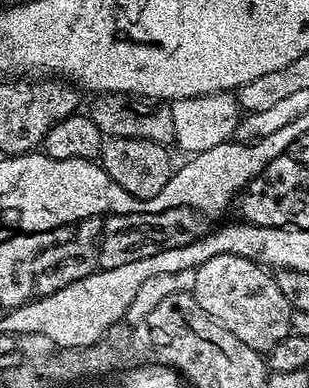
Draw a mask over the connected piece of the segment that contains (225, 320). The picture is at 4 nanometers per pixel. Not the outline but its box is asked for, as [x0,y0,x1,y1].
[191,255,292,355]

